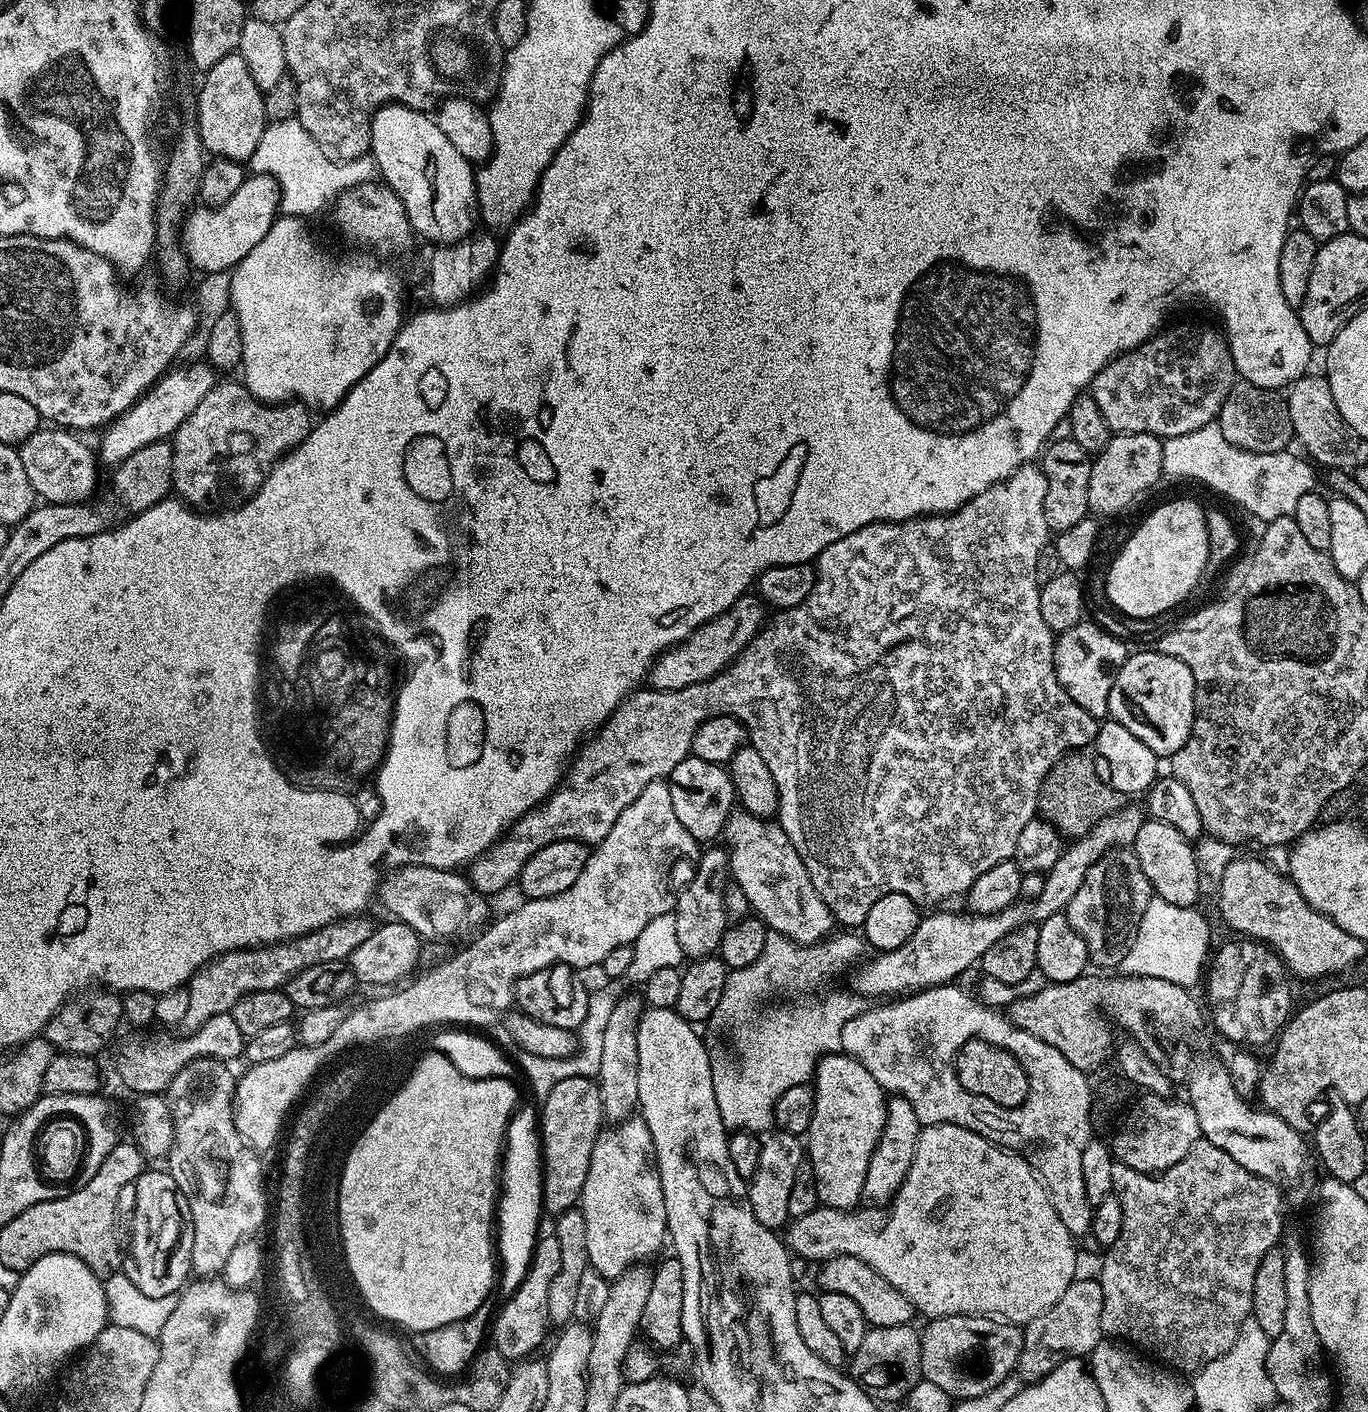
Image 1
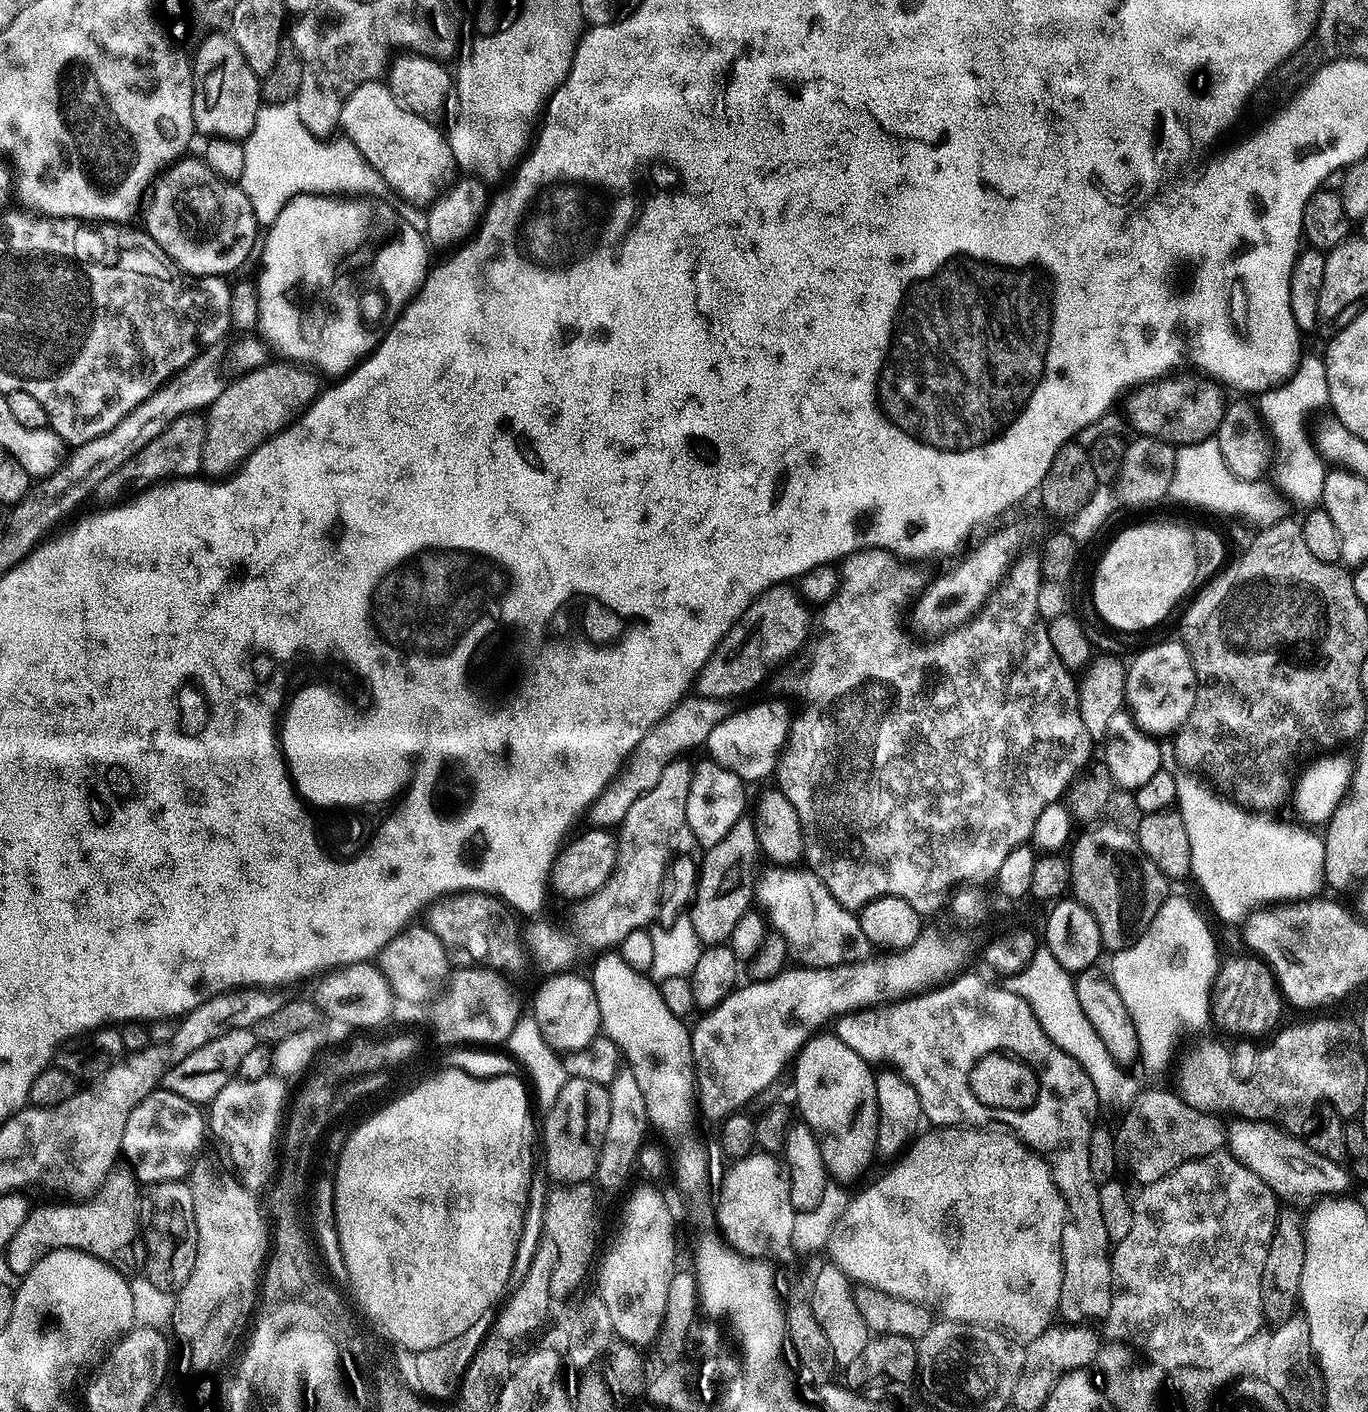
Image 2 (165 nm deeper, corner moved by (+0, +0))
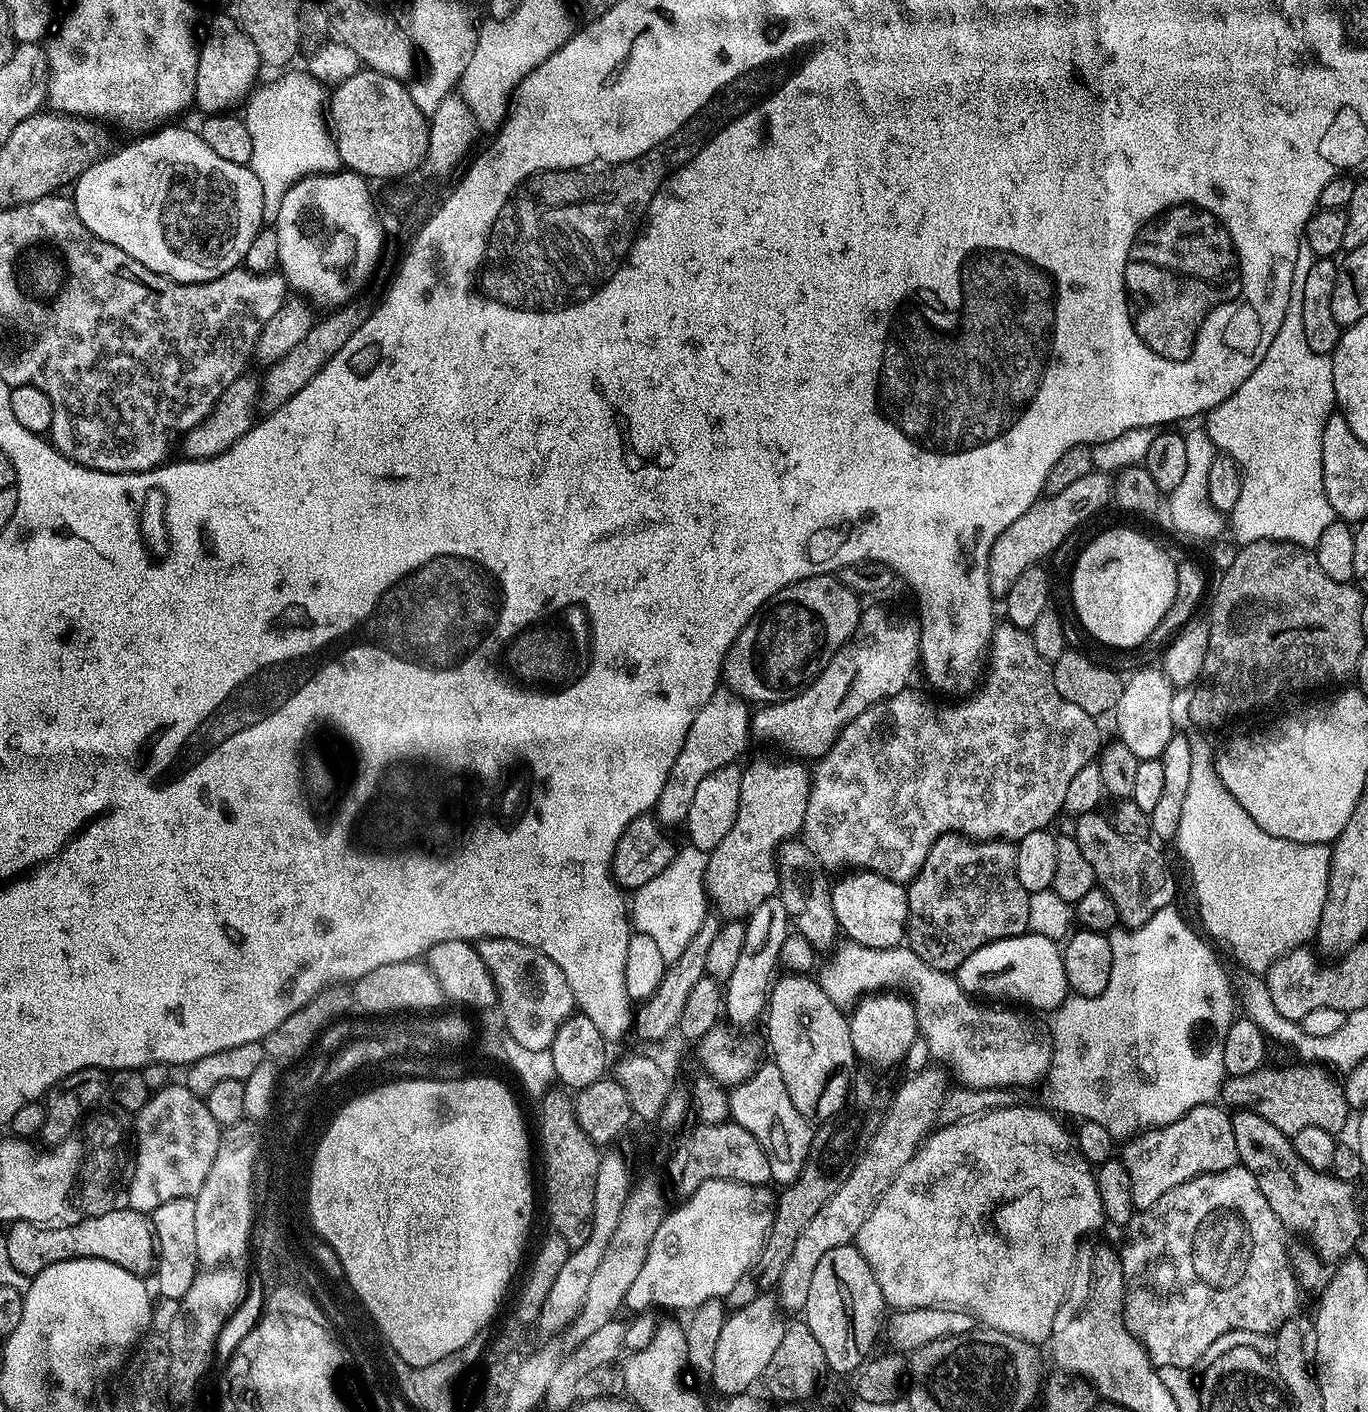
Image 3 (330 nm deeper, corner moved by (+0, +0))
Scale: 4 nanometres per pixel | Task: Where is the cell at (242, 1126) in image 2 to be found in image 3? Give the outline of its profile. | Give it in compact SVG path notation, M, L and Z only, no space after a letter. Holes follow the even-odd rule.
M239 1122L223 1129L218 1152L214 1154L214 1164L202 1190L194 1198L194 1230L198 1234L198 1254L200 1264L220 1266L231 1256L240 1256L249 1251L249 1236L254 1219L254 1199L252 1197L252 1167L257 1157L257 1129L251 1123Z

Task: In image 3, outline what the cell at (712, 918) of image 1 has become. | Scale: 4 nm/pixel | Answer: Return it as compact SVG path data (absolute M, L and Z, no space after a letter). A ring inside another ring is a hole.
M760 760L742 771L738 818L734 818L730 834L708 853L704 875L709 905L725 921L747 921L766 898L777 895L780 883L776 877L776 848L803 829L806 802L812 789L809 769L803 763L792 763L796 764L770 764Z

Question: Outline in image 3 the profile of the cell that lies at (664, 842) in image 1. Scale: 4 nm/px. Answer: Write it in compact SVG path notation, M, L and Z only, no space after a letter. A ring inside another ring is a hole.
M718 690L698 710L690 730L686 734L686 742L674 762L670 766L670 774L666 784L662 786L662 794L658 794L658 802L654 816L661 825L683 825L688 818L690 802L698 791L698 786L706 774L718 770L724 764L736 764L743 754L744 747L750 744L750 708L749 705L731 690Z

